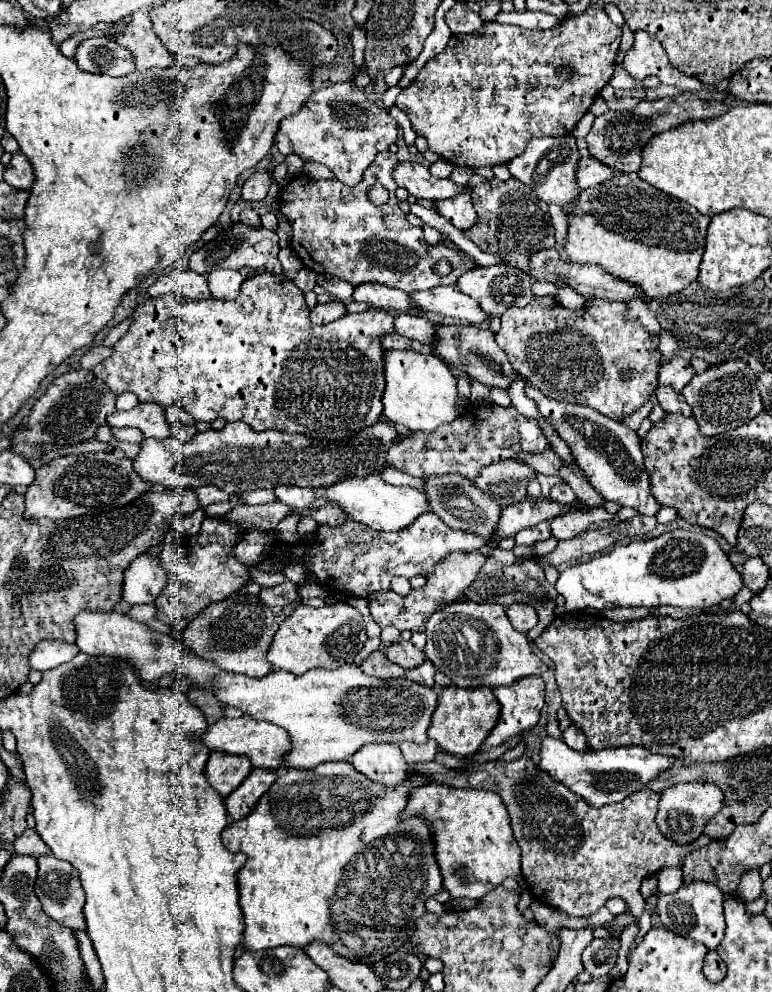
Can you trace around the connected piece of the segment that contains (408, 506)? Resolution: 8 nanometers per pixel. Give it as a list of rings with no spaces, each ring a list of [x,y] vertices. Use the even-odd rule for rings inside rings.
[[[370,474],[368,478],[344,478],[344,482],[336,482],[336,486],[324,486],[320,488],[320,494],[328,498],[332,504],[340,506],[350,520],[366,524],[374,530],[400,530],[404,526],[410,526],[420,514],[428,512],[426,496],[410,486],[392,486],[382,482],[378,474]]]

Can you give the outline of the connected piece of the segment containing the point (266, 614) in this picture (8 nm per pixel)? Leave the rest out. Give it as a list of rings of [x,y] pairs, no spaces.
[[[236,592],[222,602],[210,604],[192,622],[188,622],[186,630],[182,632],[182,640],[200,658],[214,660],[216,666],[228,672],[262,678],[272,670],[266,660],[266,652],[276,630],[276,614],[266,602],[260,600],[260,596]]]

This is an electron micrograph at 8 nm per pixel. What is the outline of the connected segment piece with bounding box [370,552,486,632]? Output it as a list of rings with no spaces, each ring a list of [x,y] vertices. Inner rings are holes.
[[[454,552],[450,554],[446,560],[442,560],[434,574],[428,576],[428,582],[426,586],[418,588],[418,590],[410,590],[408,596],[398,596],[396,592],[380,592],[380,594],[374,594],[372,600],[370,600],[370,610],[372,610],[372,616],[374,620],[380,624],[380,628],[386,628],[386,626],[396,626],[398,630],[410,630],[410,632],[416,632],[416,630],[422,630],[426,620],[430,618],[430,614],[434,614],[436,610],[440,610],[444,604],[450,604],[450,602],[456,602],[462,592],[466,590],[466,586],[476,578],[476,572],[482,568],[486,557],[482,552],[472,552],[472,554],[466,554],[466,552]]]

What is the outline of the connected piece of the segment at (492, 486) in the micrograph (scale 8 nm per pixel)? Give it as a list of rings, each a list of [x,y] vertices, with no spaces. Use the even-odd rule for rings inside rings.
[[[518,460],[496,462],[482,470],[474,484],[486,492],[498,506],[512,506],[526,498],[526,486],[536,478],[536,472]]]

